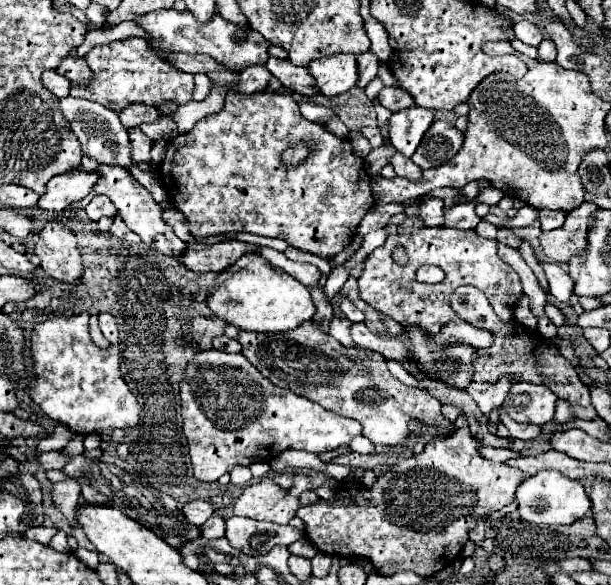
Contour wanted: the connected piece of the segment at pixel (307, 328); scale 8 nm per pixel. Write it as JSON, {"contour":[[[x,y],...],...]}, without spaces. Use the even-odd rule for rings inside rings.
{"contour":[[[304,322],[296,330],[286,334],[254,334],[242,330],[238,334],[238,342],[242,344],[242,354],[276,386],[288,388],[294,394],[300,394],[312,402],[318,402],[330,412],[336,412],[346,418],[354,418],[362,424],[362,434],[372,440],[376,446],[396,446],[396,444],[410,444],[420,440],[422,430],[430,430],[434,436],[446,436],[454,430],[452,422],[442,414],[442,404],[428,392],[400,384],[386,366],[386,358],[374,350],[358,350],[346,348],[340,342],[334,342],[332,336],[322,334],[316,330],[314,322]],[[410,422],[422,422],[422,428],[410,432]]]}

